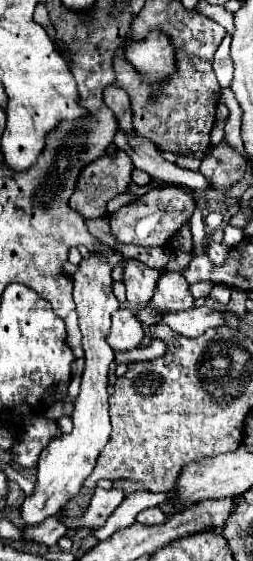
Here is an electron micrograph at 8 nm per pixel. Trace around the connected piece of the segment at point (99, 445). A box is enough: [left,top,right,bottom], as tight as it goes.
[22,246,118,524]

